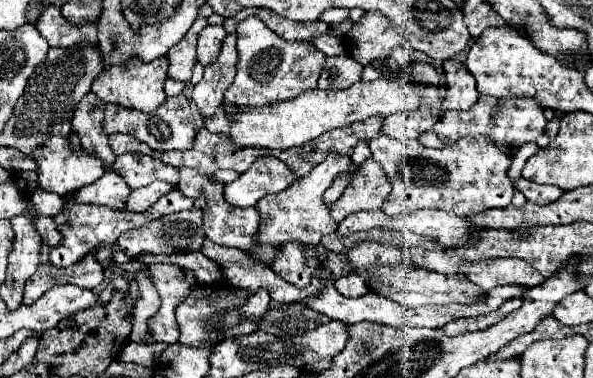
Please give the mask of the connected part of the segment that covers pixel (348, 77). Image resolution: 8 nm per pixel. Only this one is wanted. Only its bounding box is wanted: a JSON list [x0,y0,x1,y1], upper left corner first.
[318,55,364,89]

